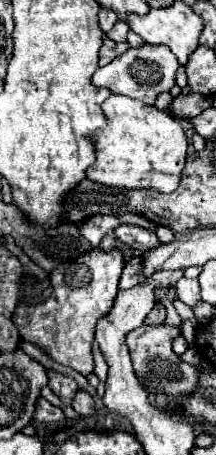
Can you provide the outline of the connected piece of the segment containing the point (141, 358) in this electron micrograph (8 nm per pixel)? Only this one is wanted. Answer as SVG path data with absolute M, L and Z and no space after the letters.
M142 325L140 329L134 329L132 333L128 333L128 339L126 339L128 349L130 349L130 357L132 357L132 365L134 365L138 379L144 381L144 385L156 385L158 389L164 389L174 399L180 393L190 391L198 383L198 369L180 361L180 357L174 355L174 351L172 351L172 339L178 335L180 335L178 327Z

